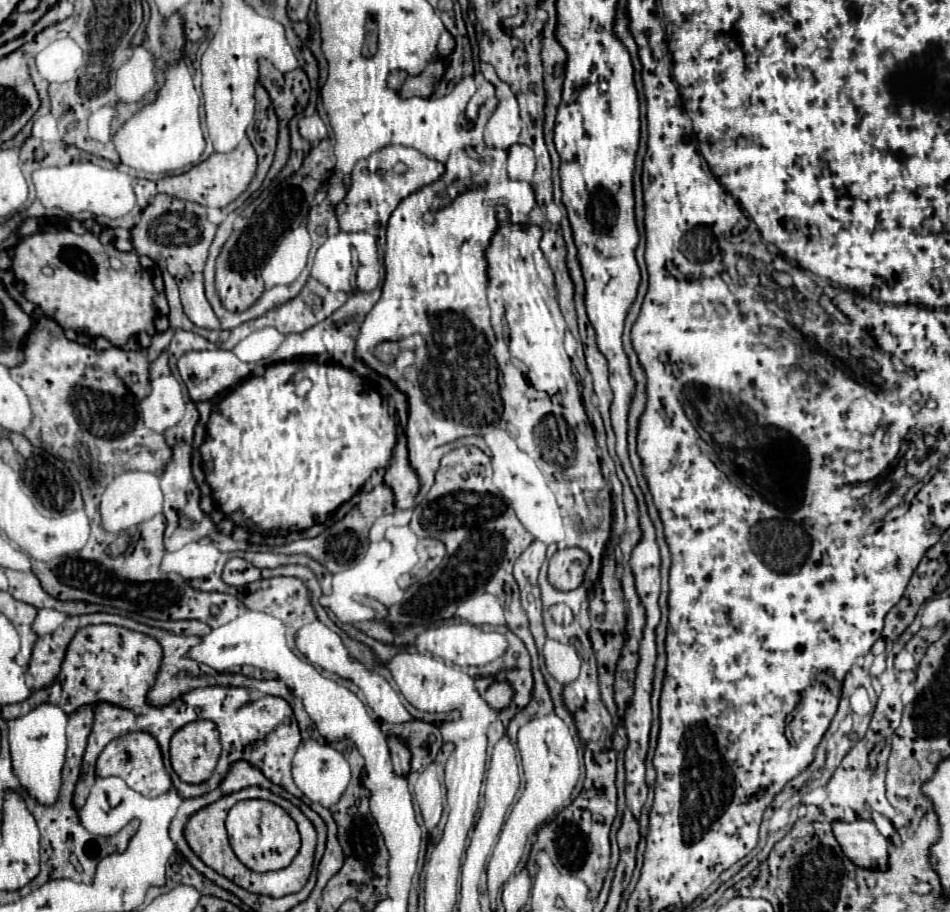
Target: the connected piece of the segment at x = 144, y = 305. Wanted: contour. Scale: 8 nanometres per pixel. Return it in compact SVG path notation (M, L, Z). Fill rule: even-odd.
M66 227L57 228L55 231L40 230L30 237L24 237L14 249L12 269L18 281L26 285L24 297L36 303L48 317L56 319L58 325L64 329L74 329L88 333L92 337L106 337L114 347L124 347L132 335L146 331L154 335L154 317L156 317L156 289L152 285L152 277L146 269L140 267L138 255L135 250L129 252L118 251L112 243L102 244L97 235L86 231L84 235L76 235ZM122 261L124 267L112 267L113 262Z

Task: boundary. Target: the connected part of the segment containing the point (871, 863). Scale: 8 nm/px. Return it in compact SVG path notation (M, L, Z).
M856 819L852 823L834 821L832 831L844 849L844 855L856 865L886 869L888 865L888 839L880 835L872 821Z

